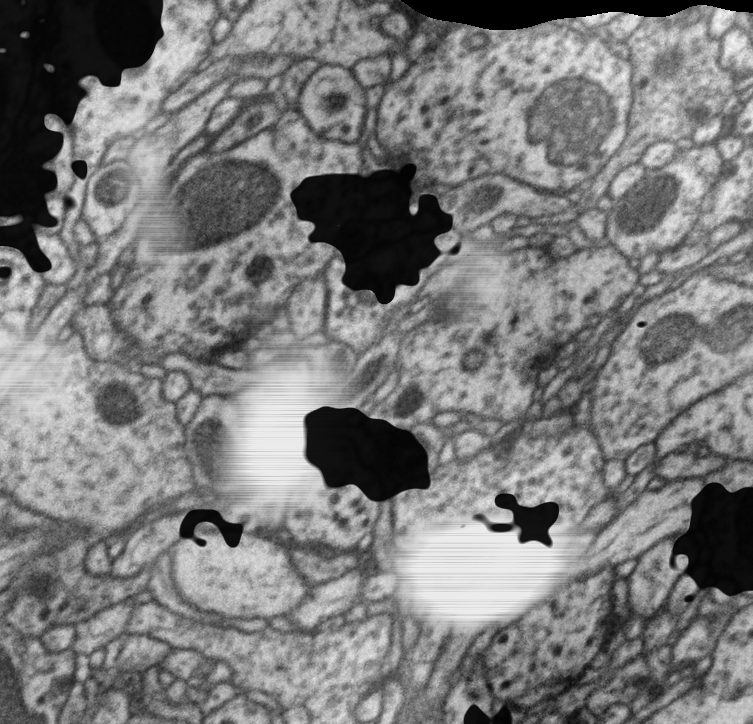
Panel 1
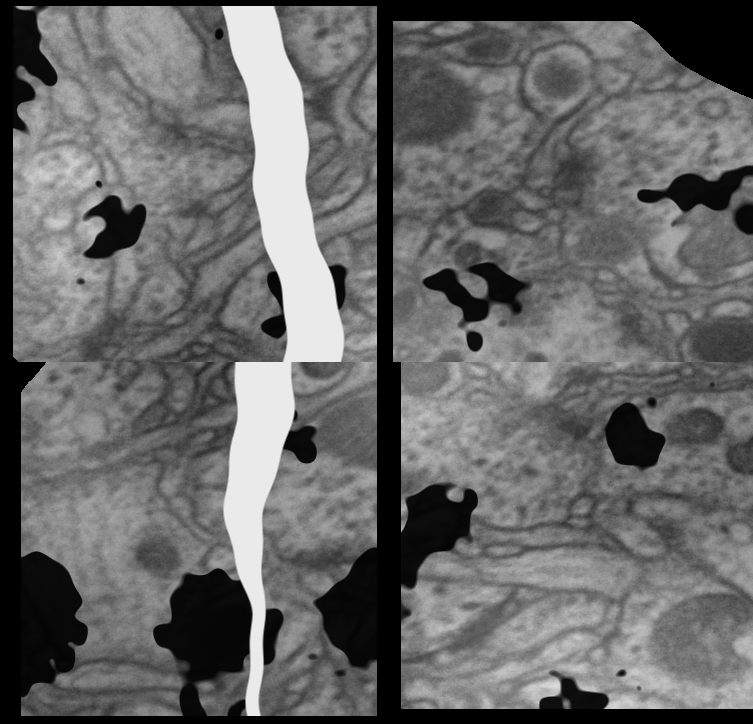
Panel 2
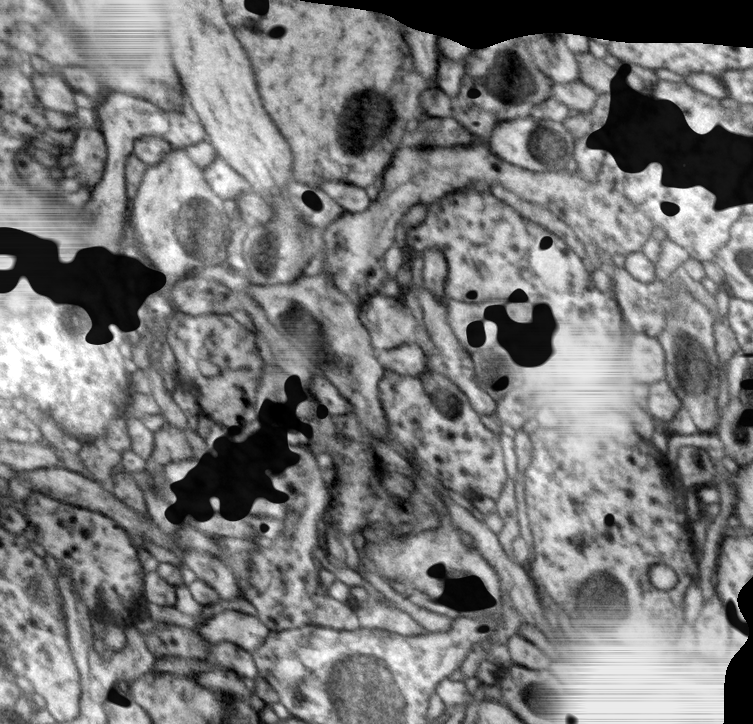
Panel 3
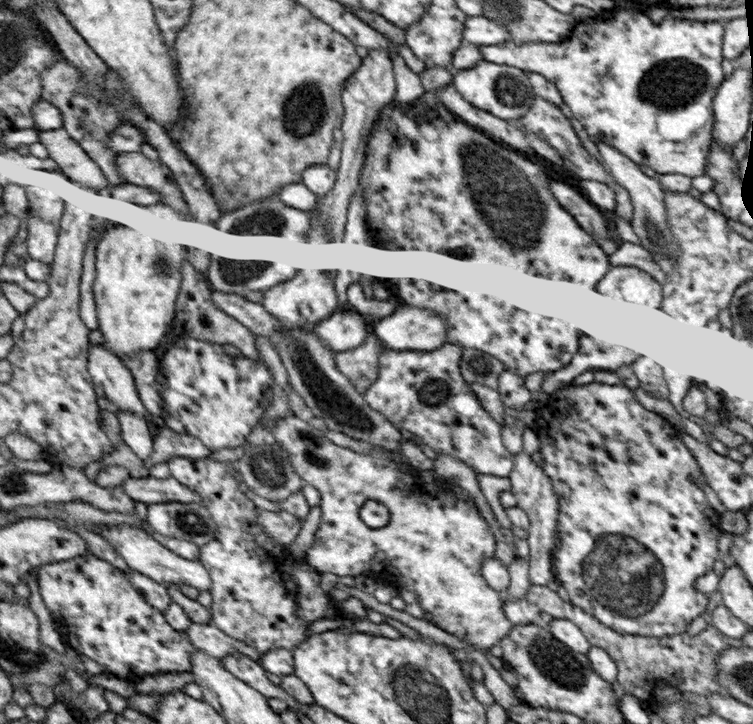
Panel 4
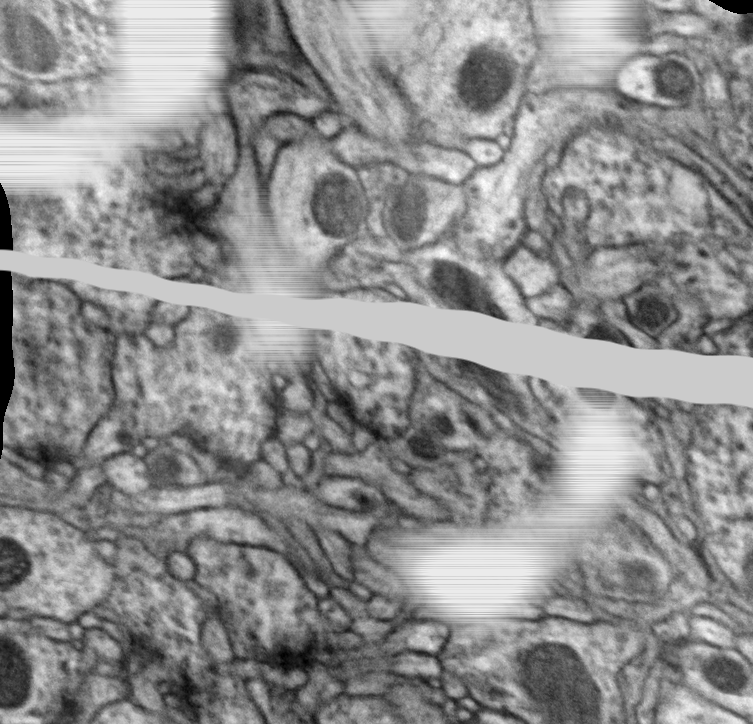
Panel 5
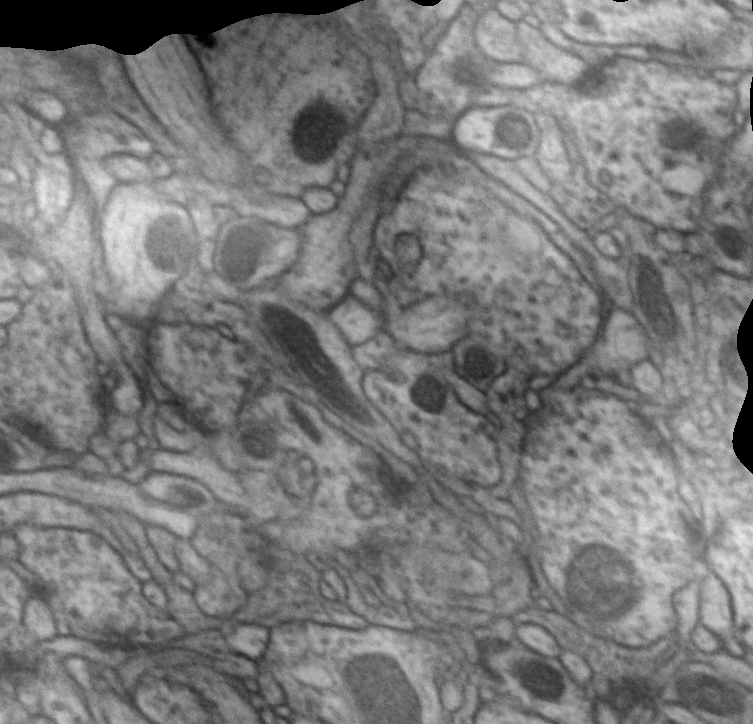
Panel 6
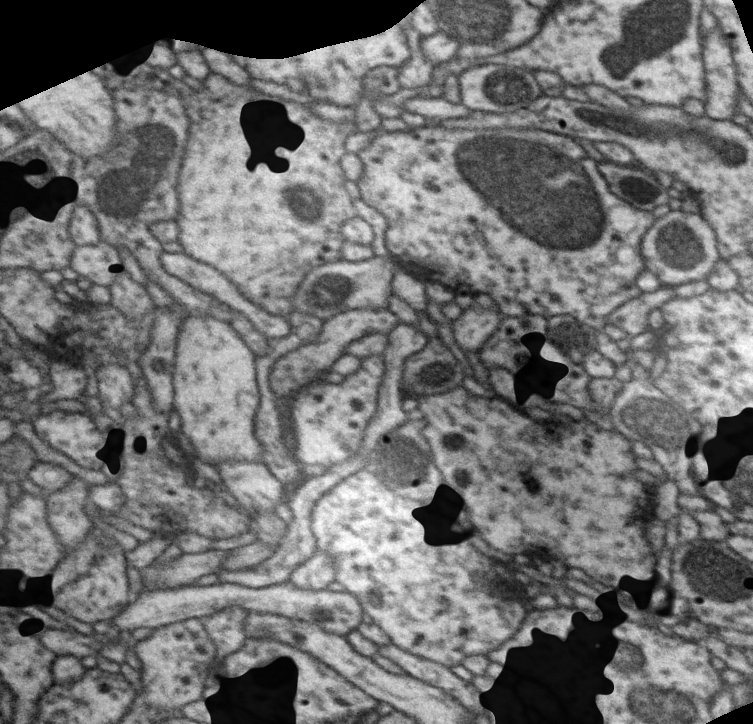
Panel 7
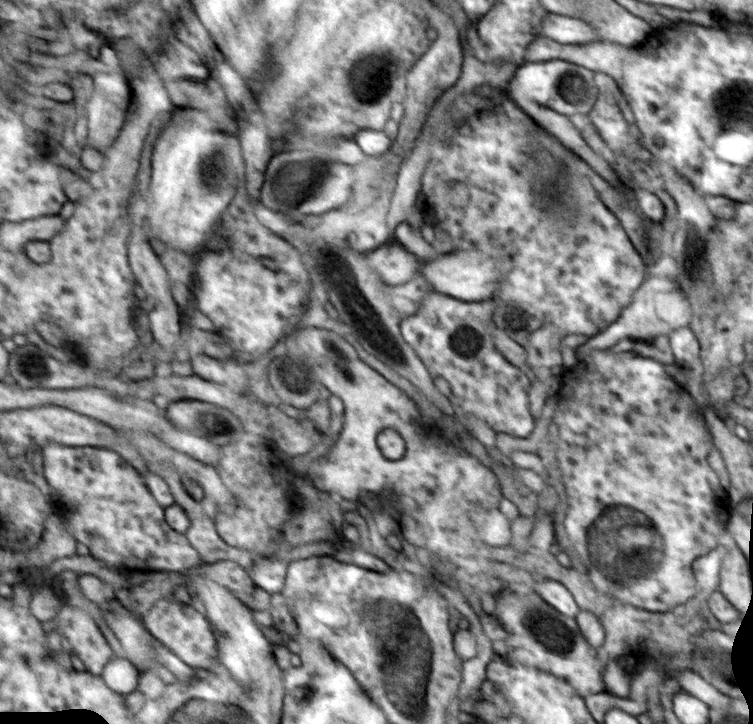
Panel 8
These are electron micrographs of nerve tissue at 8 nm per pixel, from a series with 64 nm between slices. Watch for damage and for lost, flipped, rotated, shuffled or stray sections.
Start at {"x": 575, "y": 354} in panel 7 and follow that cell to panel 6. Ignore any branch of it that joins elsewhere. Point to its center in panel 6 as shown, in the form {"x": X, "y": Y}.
{"x": 479, "y": 367}

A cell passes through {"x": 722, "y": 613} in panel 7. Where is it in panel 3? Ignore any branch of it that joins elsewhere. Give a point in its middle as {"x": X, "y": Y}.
{"x": 538, "y": 697}

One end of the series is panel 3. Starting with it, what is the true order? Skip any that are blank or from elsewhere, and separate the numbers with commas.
3, 5, 6, 8, 4, 1, 2, 7

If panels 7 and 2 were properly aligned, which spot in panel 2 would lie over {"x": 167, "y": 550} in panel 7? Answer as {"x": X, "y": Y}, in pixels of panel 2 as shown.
{"x": 197, "y": 221}

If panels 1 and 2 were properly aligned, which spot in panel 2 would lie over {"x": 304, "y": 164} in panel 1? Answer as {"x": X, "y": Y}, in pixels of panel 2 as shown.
{"x": 493, "y": 114}

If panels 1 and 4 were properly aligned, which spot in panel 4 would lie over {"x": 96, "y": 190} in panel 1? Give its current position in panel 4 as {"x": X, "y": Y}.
{"x": 507, "y": 74}

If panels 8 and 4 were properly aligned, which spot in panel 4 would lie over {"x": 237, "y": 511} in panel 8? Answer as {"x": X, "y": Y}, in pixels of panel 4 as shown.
{"x": 233, "y": 604}

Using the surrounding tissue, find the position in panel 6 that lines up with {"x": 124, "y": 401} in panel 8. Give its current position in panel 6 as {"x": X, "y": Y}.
{"x": 93, "y": 479}

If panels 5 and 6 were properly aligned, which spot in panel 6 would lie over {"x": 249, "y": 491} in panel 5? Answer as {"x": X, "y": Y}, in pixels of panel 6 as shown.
{"x": 77, "y": 480}

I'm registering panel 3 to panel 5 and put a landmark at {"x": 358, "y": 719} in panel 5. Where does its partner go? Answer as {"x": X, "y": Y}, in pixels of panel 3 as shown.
{"x": 170, "y": 696}

